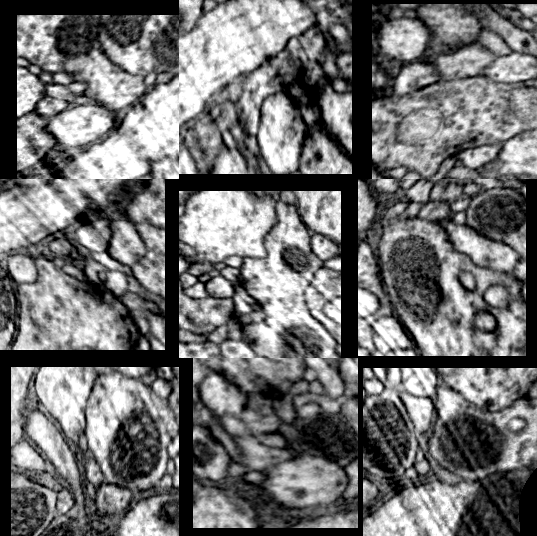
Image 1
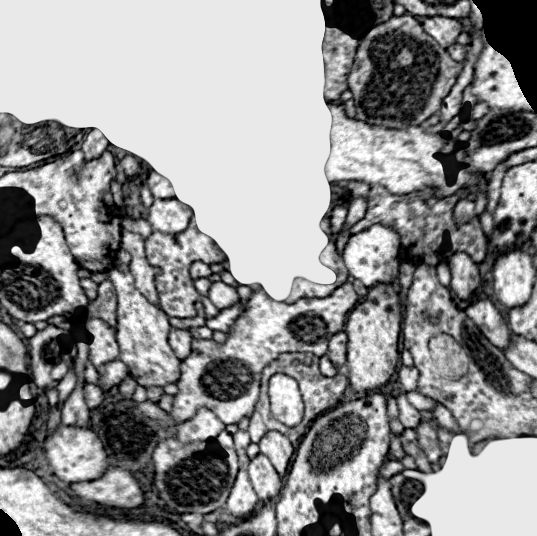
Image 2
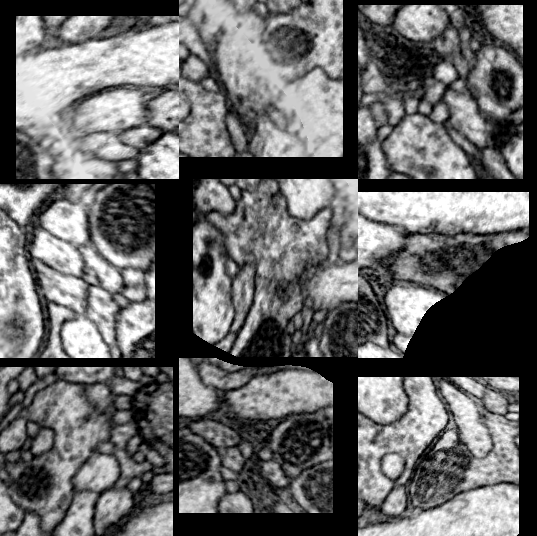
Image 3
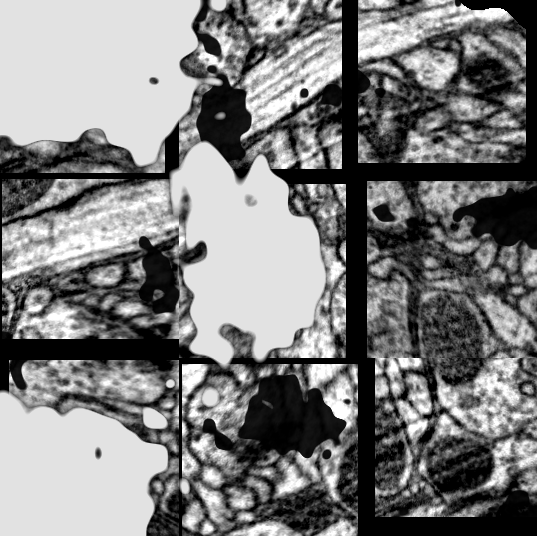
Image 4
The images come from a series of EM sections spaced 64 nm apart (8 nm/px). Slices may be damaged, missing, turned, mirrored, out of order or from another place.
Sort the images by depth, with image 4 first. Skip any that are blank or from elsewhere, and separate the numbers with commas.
4, 1, 2, 3

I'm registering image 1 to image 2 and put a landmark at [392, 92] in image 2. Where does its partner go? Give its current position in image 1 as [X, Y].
[177, 38]

